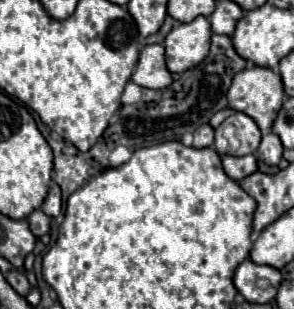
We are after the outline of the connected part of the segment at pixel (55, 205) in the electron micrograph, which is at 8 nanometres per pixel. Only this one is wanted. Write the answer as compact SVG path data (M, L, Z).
M52 181L50 183L50 191L48 197L44 199L42 207L40 207L48 217L58 217L62 213L62 195L60 195L60 187Z

